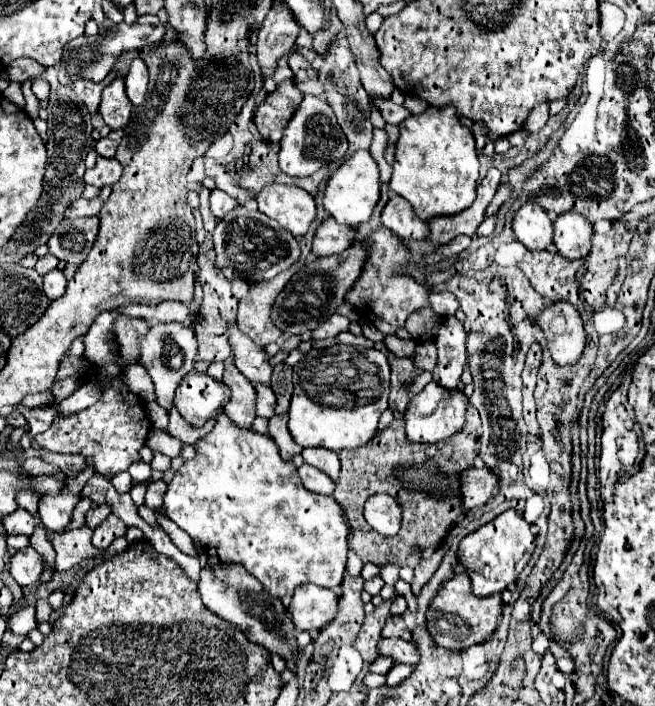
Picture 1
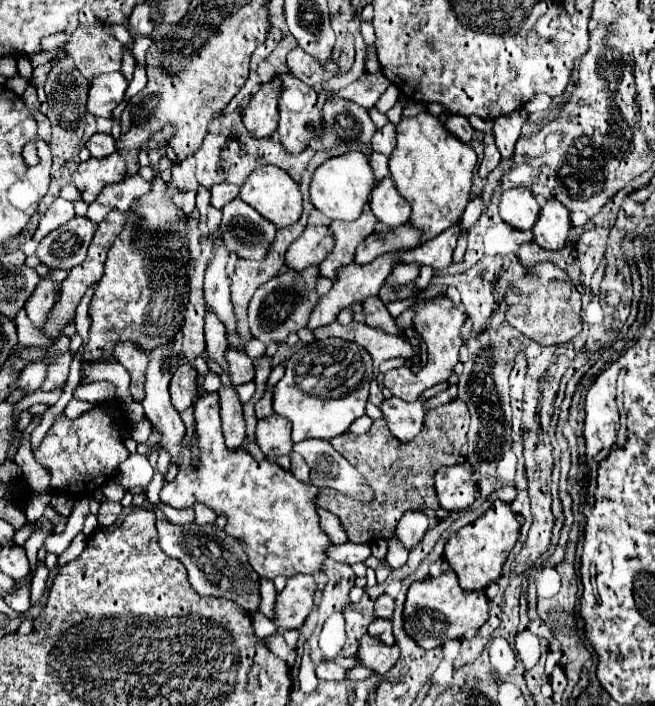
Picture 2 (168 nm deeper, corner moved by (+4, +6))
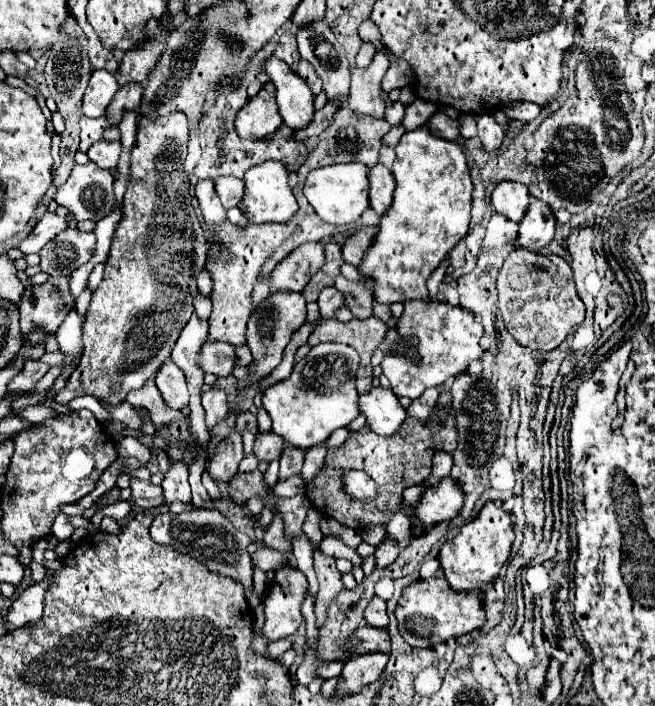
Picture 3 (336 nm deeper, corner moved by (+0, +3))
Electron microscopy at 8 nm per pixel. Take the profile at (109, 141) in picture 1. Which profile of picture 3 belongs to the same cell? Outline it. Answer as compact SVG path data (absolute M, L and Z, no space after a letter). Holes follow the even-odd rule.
M105 139L97 141L97 143L87 151L87 155L89 155L89 159L91 159L93 163L97 163L97 165L103 167L103 169L113 169L113 171L115 171L115 167L117 167L119 153L121 153L121 143L119 143L119 141L105 141Z

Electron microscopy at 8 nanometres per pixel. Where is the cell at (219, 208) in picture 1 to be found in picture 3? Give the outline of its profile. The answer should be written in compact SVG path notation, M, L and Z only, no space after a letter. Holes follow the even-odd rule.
M219 177L219 179L215 179L215 189L217 189L217 195L219 195L225 209L231 209L231 207L239 205L241 199L245 197L243 181L237 179L237 177Z

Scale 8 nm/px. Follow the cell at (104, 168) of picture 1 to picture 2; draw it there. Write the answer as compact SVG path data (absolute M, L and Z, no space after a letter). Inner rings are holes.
M117 152L105 158L89 158L73 172L73 184L81 192L83 202L91 204L107 184L123 182L125 170L125 160Z

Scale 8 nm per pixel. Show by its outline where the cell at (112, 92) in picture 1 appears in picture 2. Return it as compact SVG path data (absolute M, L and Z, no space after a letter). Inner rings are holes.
M109 72L101 74L91 80L89 92L87 92L87 112L93 116L111 118L115 106L123 100L127 90L127 80L121 72Z

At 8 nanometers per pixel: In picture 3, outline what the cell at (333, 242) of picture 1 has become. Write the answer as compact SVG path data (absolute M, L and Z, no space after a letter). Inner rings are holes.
M309 241L291 251L271 273L271 291L303 291L305 283L323 267L325 249L321 241Z

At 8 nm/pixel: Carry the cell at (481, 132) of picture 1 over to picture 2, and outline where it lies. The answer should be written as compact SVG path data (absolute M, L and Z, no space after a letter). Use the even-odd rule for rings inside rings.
M451 114L451 116L447 118L447 122L445 122L445 128L447 128L455 138L459 138L459 140L465 142L465 144L469 144L471 138L473 138L473 128L471 128L471 124L469 124L469 120L467 120L465 116Z

